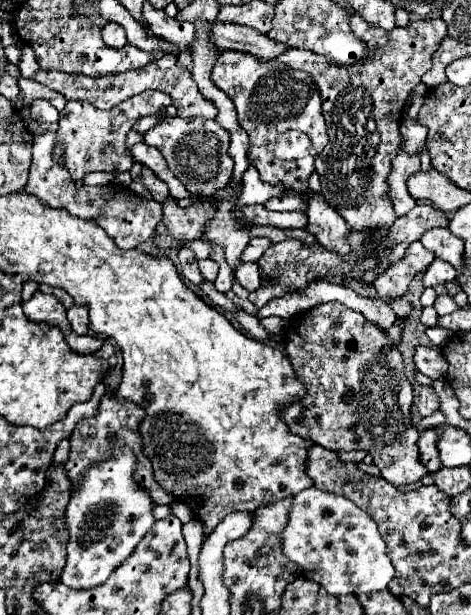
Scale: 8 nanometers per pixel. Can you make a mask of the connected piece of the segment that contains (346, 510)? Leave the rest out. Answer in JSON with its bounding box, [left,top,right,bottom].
[282,488,394,594]

